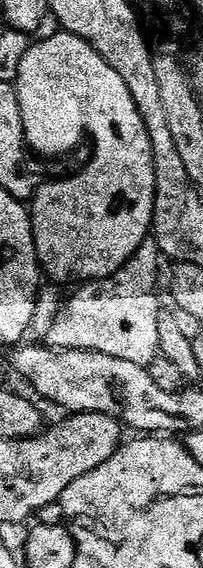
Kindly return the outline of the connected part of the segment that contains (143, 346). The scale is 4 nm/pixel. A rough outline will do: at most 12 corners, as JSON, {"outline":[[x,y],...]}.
{"outline":[[160,246],[77,286],[47,346],[159,356]]}

